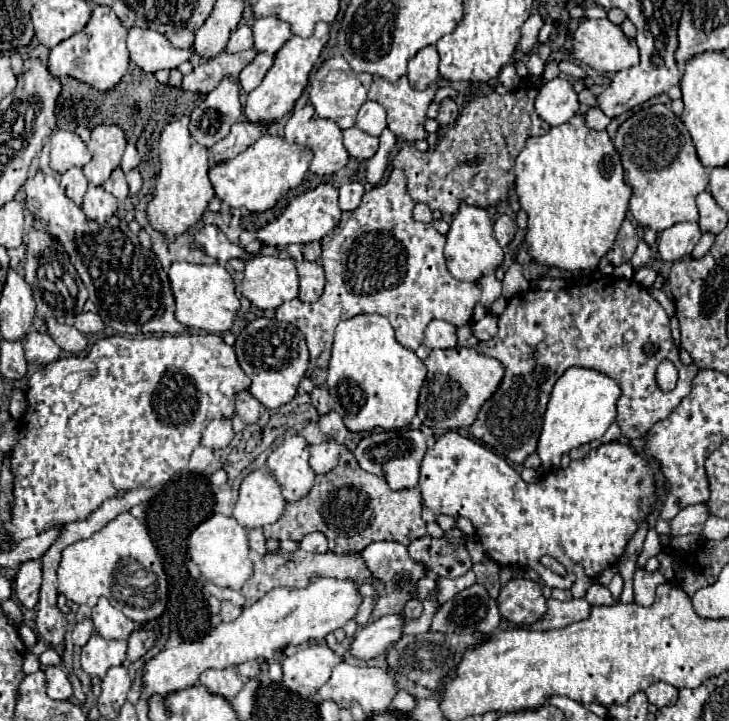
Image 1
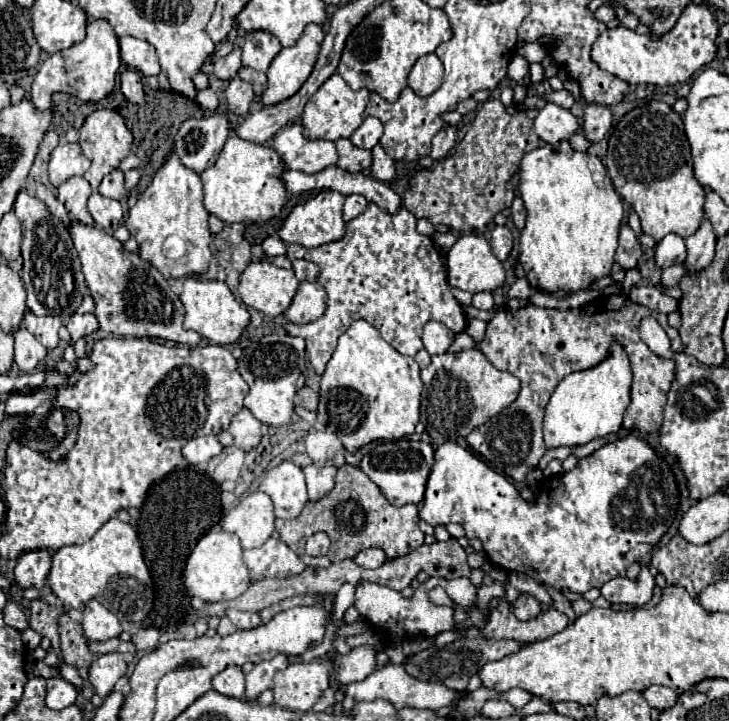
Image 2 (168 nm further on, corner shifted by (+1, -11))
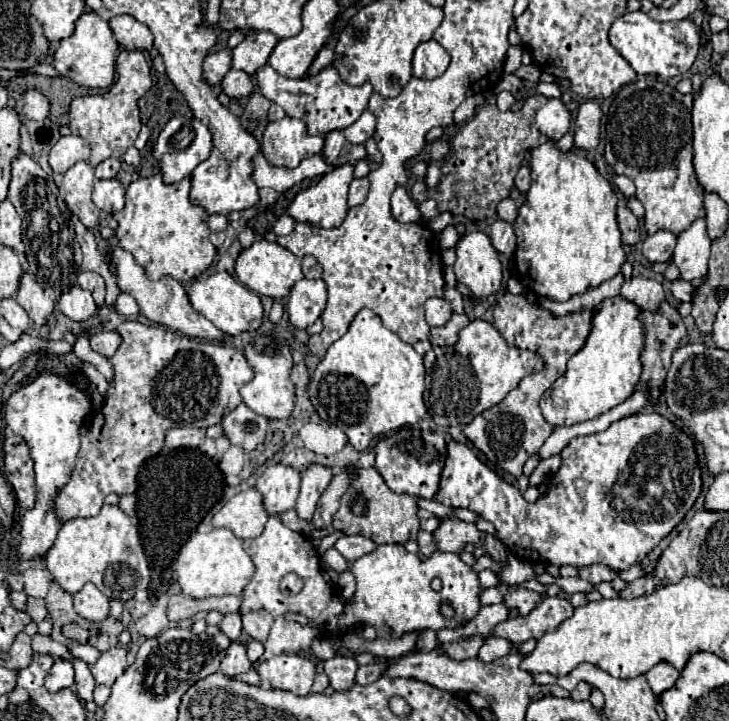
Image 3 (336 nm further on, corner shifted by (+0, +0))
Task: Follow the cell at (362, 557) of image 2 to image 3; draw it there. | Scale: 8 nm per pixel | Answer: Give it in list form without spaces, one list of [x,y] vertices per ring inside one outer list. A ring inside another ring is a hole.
[[[342,536],[342,538],[338,538],[338,542],[334,544],[334,548],[348,562],[354,562],[354,560],[362,558],[364,554],[372,552],[376,548],[376,544],[370,538],[364,538],[364,536]]]

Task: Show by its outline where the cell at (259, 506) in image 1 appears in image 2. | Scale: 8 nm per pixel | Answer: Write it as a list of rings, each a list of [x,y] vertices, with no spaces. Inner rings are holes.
[[[257,491],[241,499],[241,503],[223,519],[223,529],[235,533],[241,539],[243,549],[261,547],[273,533],[273,503]]]

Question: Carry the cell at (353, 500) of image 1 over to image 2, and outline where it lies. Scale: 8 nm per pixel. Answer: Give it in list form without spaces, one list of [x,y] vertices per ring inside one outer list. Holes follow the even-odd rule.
[[[343,465],[337,471],[333,491],[317,503],[307,503],[307,507],[301,511],[297,519],[277,519],[273,535],[277,535],[289,549],[301,555],[309,535],[325,531],[331,537],[331,547],[327,553],[331,563],[351,559],[353,555],[357,555],[357,551],[369,547],[383,549],[389,559],[397,559],[423,545],[425,535],[417,523],[419,523],[417,505],[403,505],[403,507],[391,505],[383,497],[381,489],[359,467]]]

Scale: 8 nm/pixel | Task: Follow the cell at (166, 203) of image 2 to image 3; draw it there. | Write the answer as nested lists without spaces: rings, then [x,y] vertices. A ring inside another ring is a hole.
[[[162,172],[154,178],[140,178],[130,184],[126,190],[126,206],[116,214],[118,246],[132,252],[152,280],[168,274],[178,282],[190,282],[216,258],[216,248],[208,240],[208,212],[190,200],[190,186],[190,178],[166,184]]]

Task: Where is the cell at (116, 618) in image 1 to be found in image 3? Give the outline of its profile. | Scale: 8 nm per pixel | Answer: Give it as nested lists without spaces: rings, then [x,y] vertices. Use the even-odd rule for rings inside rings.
[[[90,582],[74,594],[74,608],[88,622],[104,622],[110,616],[110,600]]]

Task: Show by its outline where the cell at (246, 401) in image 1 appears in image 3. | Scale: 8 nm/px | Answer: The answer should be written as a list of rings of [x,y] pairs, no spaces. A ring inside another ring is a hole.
[[[238,404],[232,412],[224,416],[222,426],[232,444],[242,446],[246,452],[250,452],[264,442],[268,418],[252,412],[246,404]]]

